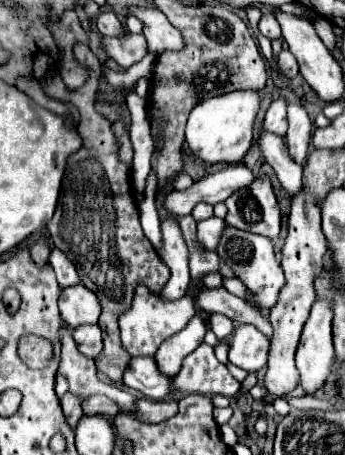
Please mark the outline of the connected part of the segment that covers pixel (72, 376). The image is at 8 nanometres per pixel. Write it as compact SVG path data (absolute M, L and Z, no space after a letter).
M62 329L60 331L62 337L62 361L60 361L60 373L66 375L68 383L70 383L70 393L74 395L106 395L110 397L114 403L118 403L122 409L130 409L136 403L136 397L120 391L114 385L102 383L96 377L96 365L94 359L82 355L76 349L74 339L70 337L70 329Z

